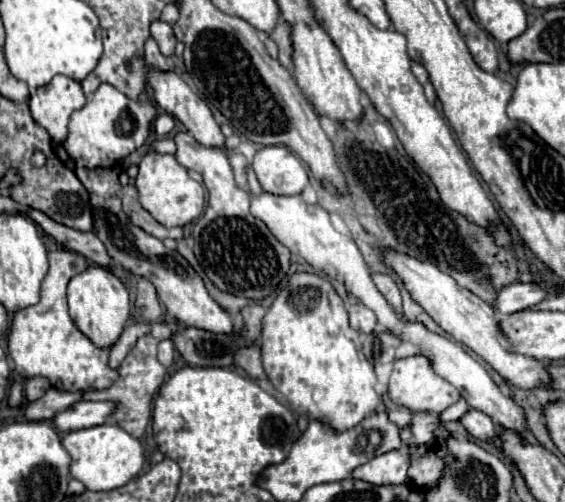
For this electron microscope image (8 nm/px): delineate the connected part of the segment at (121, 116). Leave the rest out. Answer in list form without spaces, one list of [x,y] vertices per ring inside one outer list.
[[[102,83],[98,91],[92,97],[88,97],[88,103],[70,115],[68,137],[62,145],[78,167],[90,167],[90,169],[114,167],[126,155],[130,155],[134,149],[146,143],[154,115],[156,109],[152,107],[152,103],[128,99],[112,85]]]

